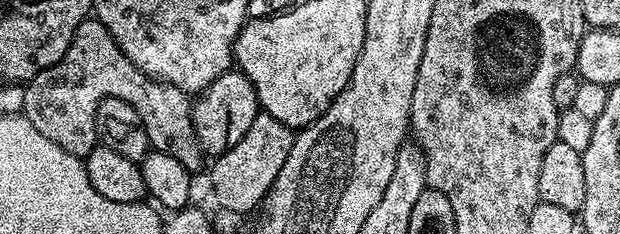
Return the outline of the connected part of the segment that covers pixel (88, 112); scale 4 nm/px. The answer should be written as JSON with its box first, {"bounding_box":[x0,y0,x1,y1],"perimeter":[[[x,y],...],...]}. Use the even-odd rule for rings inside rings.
{"bounding_box":[22,18,206,174],"perimeter":[[[95,18],[83,20],[78,30],[74,30],[74,38],[62,59],[27,81],[22,115],[45,138],[50,138],[50,142],[62,146],[62,150],[70,154],[86,158],[98,143],[96,108],[106,96],[122,98],[122,102],[134,106],[138,118],[142,118],[142,126],[146,126],[149,145],[155,151],[178,158],[178,162],[193,174],[199,173],[199,168],[206,164],[194,130],[193,101],[189,93],[155,80],[134,66],[134,62],[122,54],[110,30]]]}

